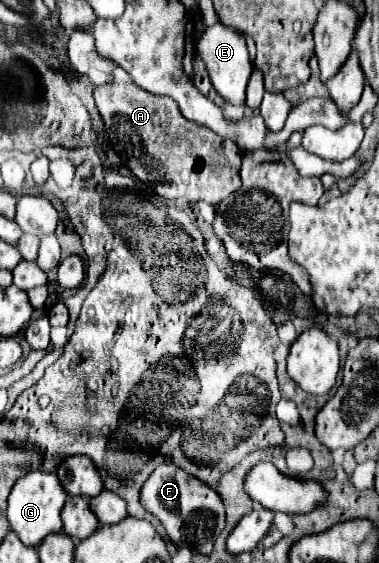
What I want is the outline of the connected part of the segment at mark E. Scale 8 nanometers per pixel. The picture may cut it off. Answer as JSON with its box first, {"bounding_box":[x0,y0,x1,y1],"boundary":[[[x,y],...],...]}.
{"bounding_box":[197,23,253,105],"boundary":[[[215,23],[213,27],[207,27],[205,35],[201,37],[201,41],[197,45],[197,51],[203,57],[203,63],[207,67],[207,73],[211,77],[215,91],[225,101],[229,101],[233,105],[243,105],[245,103],[245,87],[247,87],[249,75],[253,71],[251,61],[249,61],[249,53],[247,53],[247,45],[245,45],[245,37],[227,29],[221,23]]]}

